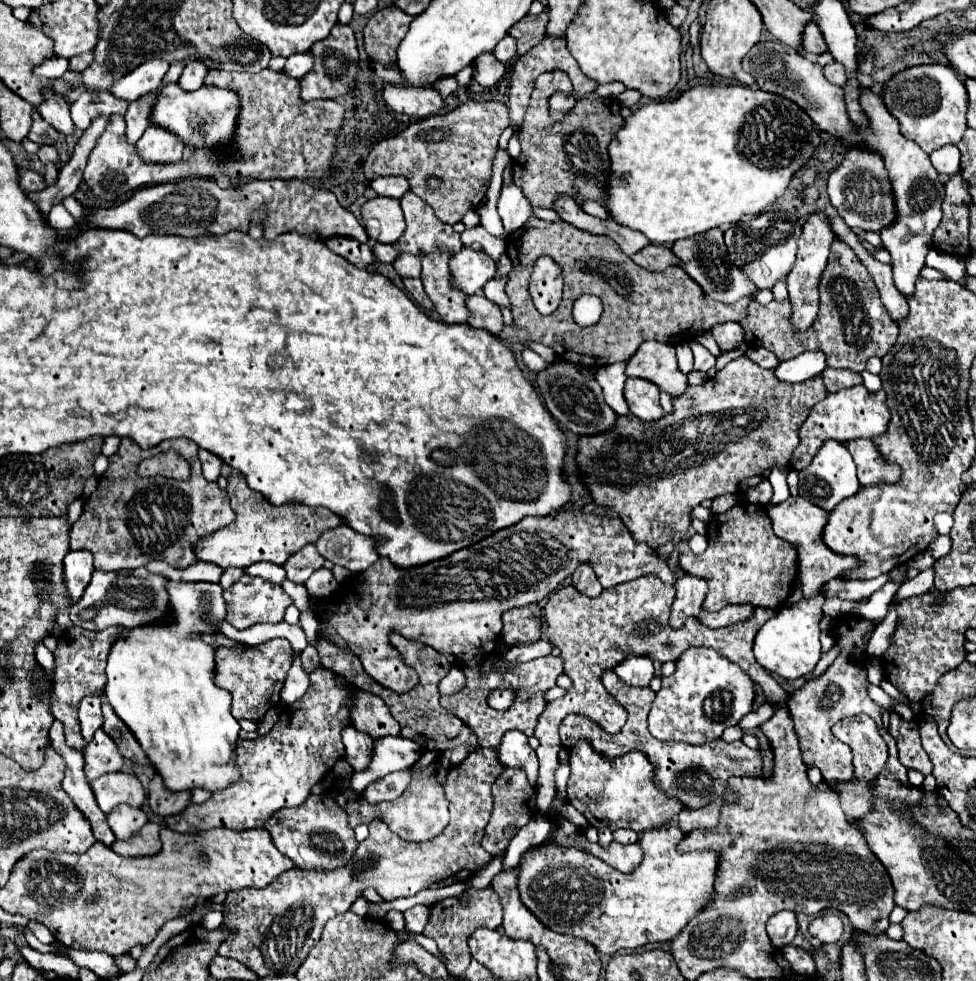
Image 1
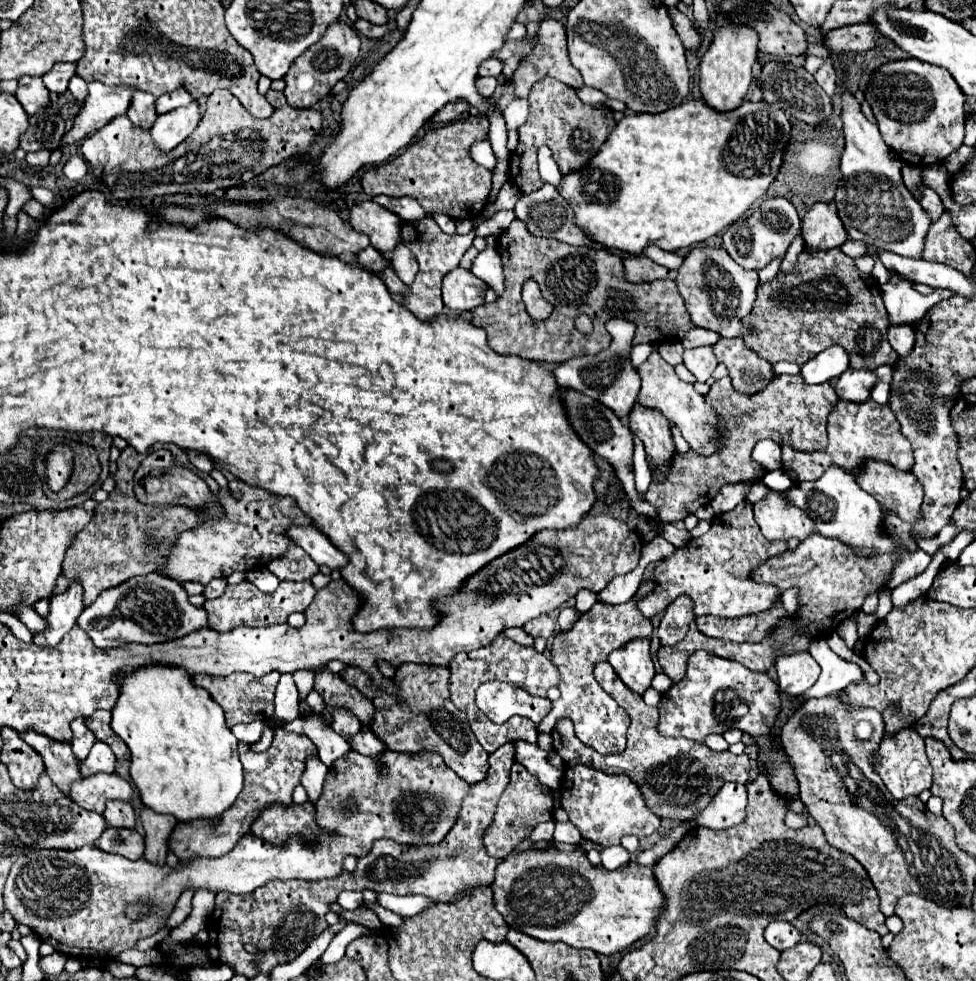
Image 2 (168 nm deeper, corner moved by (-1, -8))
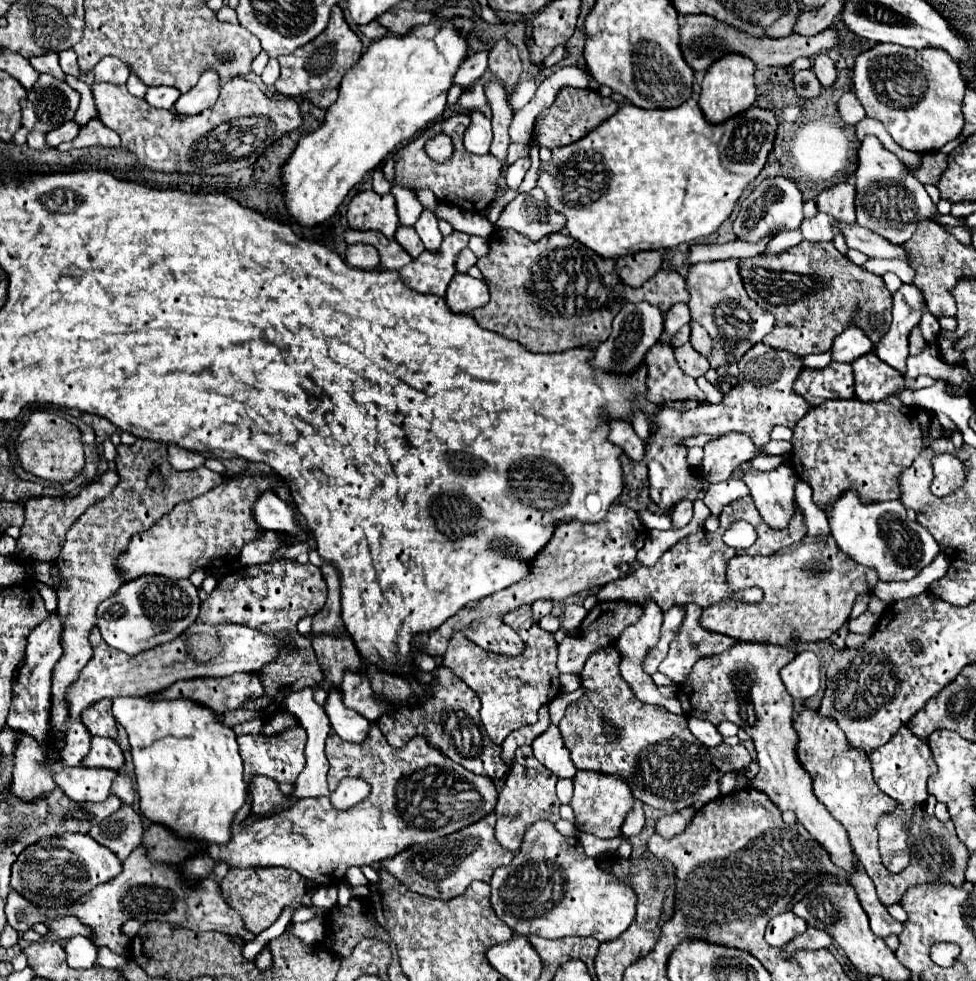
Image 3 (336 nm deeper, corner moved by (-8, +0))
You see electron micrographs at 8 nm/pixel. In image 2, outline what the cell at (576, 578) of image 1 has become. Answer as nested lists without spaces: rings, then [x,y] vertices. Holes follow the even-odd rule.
[[[580,589],[578,593],[576,593],[576,597],[574,597],[574,601],[576,601],[576,609],[580,611],[580,613],[584,613],[584,611],[588,611],[596,601],[598,601],[598,595],[594,593],[594,591],[588,591],[588,589]]]

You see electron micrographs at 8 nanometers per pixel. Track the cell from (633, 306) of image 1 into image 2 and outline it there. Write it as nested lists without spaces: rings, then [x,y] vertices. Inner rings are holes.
[[[516,219],[498,239],[498,253],[502,257],[502,265],[504,265],[504,277],[506,277],[506,291],[504,295],[496,301],[496,303],[488,303],[488,305],[480,305],[476,307],[474,319],[472,323],[476,327],[482,327],[488,333],[488,345],[498,351],[500,355],[518,355],[536,363],[564,363],[568,359],[574,357],[584,357],[584,355],[598,355],[602,349],[610,347],[610,333],[606,331],[604,323],[610,317],[622,317],[626,321],[636,323],[636,335],[634,335],[634,345],[638,343],[652,343],[652,345],[660,345],[660,343],[674,343],[680,341],[692,327],[696,327],[686,311],[684,299],[676,287],[676,283],[672,279],[660,279],[660,281],[652,281],[652,283],[628,283],[624,279],[624,265],[622,259],[602,251],[602,249],[592,249],[592,247],[574,247],[568,243],[560,243],[558,239],[546,239],[546,237],[534,237],[528,227],[524,227],[524,223],[520,223],[520,219]],[[534,277],[540,283],[540,289],[544,293],[544,297],[554,303],[558,309],[554,309],[554,313],[546,319],[546,321],[534,321],[522,303],[520,291],[522,291],[522,283]],[[582,313],[588,313],[594,319],[594,333],[584,337],[574,329],[574,319]]]

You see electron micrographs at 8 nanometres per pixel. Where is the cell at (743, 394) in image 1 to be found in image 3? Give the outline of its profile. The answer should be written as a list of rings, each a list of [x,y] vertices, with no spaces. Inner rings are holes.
[[[831,363],[825,369],[803,369],[795,381],[795,393],[803,395],[811,405],[827,399],[851,399],[853,369],[847,363]]]

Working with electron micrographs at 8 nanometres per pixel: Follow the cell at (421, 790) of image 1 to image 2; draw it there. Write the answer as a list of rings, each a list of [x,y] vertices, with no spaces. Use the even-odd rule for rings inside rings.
[[[348,751],[344,757],[340,757],[332,767],[324,783],[324,793],[316,801],[316,823],[322,827],[324,835],[336,833],[336,837],[324,837],[314,845],[306,845],[298,839],[290,839],[284,847],[274,847],[266,843],[264,839],[246,833],[230,853],[222,857],[212,859],[186,859],[180,861],[174,867],[148,863],[146,859],[130,861],[120,855],[104,853],[94,845],[84,845],[76,851],[54,851],[54,849],[40,849],[32,851],[28,855],[20,855],[20,859],[14,861],[12,871],[8,875],[6,887],[4,887],[4,903],[10,915],[16,923],[28,925],[42,941],[50,943],[56,951],[64,953],[66,957],[74,959],[112,959],[118,953],[136,947],[136,943],[144,937],[156,935],[162,927],[166,927],[166,921],[170,913],[176,907],[178,897],[186,889],[198,891],[200,887],[220,893],[228,891],[234,895],[252,893],[256,887],[262,887],[264,883],[272,879],[328,879],[342,873],[342,859],[344,855],[356,855],[362,857],[372,849],[374,839],[394,839],[398,843],[408,845],[422,845],[422,843],[440,843],[444,835],[452,829],[458,817],[460,803],[464,795],[468,793],[470,785],[464,783],[452,769],[440,759],[438,753],[420,751],[420,753],[396,753],[386,751],[382,755],[384,763],[388,765],[388,771],[378,773],[376,763],[370,757],[364,757],[356,751]],[[344,801],[352,801],[354,809],[350,813],[342,813],[340,805]],[[136,903],[144,905],[144,913],[140,913],[140,919],[128,919],[126,909]]]

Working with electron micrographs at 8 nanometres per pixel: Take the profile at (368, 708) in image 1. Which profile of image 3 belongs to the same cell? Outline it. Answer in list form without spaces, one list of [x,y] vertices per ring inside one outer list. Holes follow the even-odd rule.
[[[345,631],[343,635],[315,635],[311,643],[325,673],[325,681],[331,685],[341,685],[345,669],[363,667],[355,643]]]

